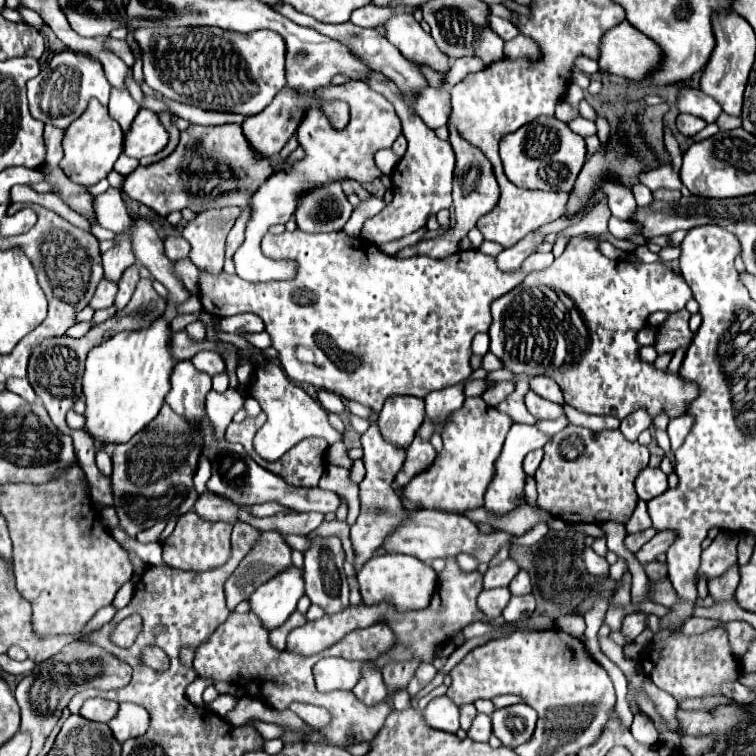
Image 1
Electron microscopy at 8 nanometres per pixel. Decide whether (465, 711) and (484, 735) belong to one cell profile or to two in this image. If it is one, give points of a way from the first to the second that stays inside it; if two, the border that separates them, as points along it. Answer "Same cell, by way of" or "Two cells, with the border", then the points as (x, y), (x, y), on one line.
Two cells, with the border (467, 731), (471, 728), (474, 718), (476, 718), (476, 716), (479, 713)

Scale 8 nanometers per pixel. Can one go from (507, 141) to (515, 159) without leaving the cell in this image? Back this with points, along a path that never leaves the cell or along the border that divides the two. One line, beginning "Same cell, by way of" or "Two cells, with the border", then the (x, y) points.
Same cell, by way of (514, 149)

